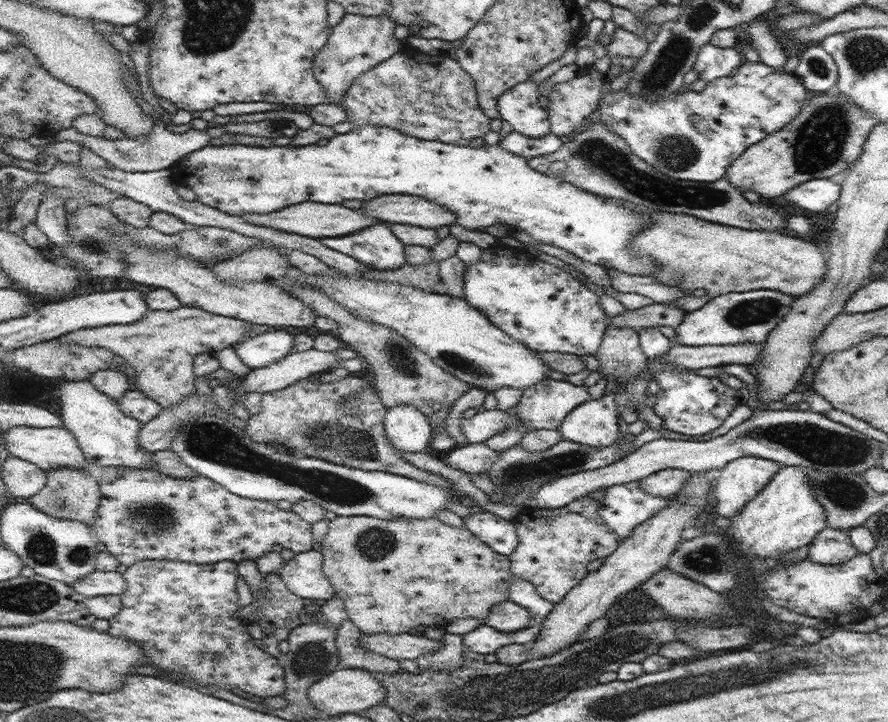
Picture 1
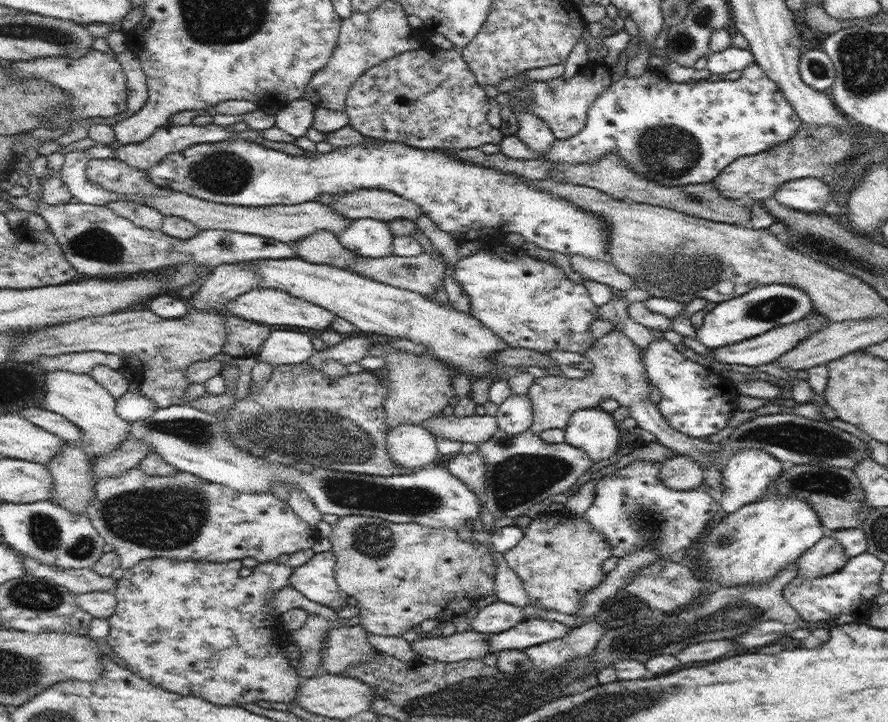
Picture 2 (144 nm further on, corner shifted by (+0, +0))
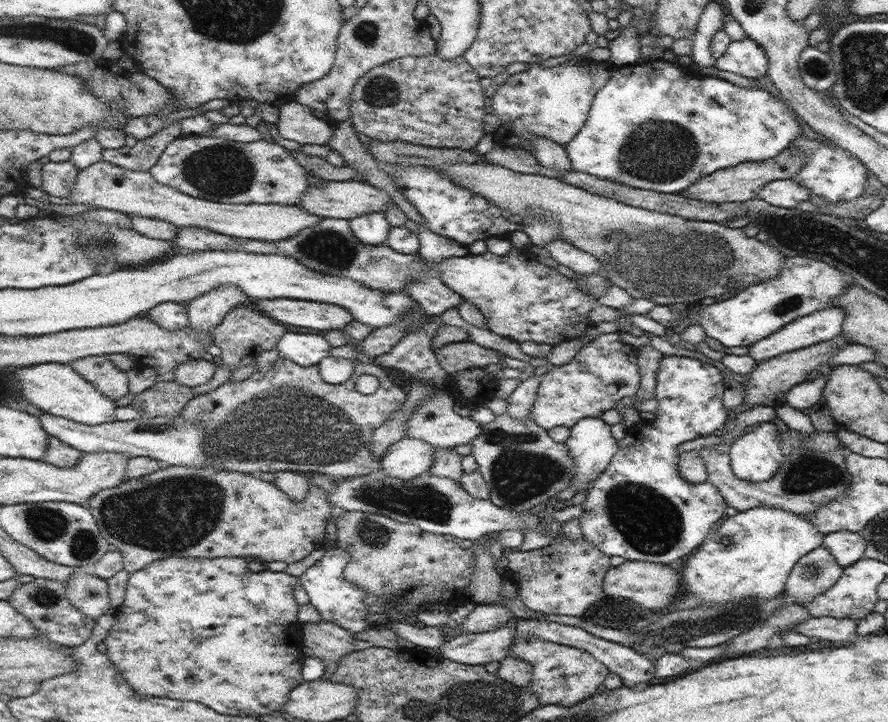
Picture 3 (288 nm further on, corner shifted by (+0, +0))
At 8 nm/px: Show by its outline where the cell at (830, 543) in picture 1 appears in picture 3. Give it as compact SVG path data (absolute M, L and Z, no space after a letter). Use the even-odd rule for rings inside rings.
M819 546L801 556L793 566L785 582L787 600L793 604L811 602L813 596L827 592L841 578L841 574L843 568L835 562L833 554L825 546Z

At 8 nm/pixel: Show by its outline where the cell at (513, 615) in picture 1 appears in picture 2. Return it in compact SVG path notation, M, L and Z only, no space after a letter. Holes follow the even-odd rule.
M491 600L485 606L481 606L479 612L475 612L475 618L469 620L469 626L473 632L485 634L485 636L499 634L517 626L519 622L525 622L527 618L523 614L525 614L523 608L517 608L501 600L499 602Z

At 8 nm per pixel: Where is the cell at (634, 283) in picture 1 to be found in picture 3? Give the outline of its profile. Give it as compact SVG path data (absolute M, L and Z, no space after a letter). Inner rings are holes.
M551 240L551 244L545 246L547 254L559 262L559 268L573 274L595 274L601 272L603 266L595 256L589 252L583 252L563 240Z

